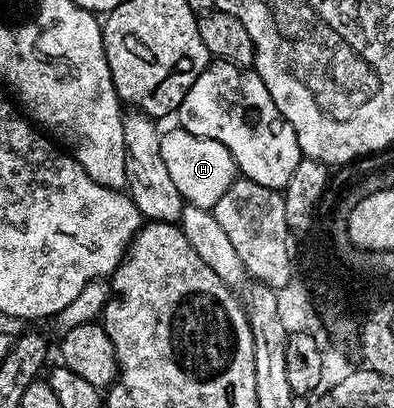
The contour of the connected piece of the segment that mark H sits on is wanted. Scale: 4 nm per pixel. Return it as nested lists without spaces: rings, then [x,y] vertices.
[[[181,129],[165,132],[160,141],[160,157],[164,157],[164,165],[172,177],[176,189],[180,189],[183,200],[192,206],[213,209],[220,197],[228,193],[239,174],[232,153],[220,141],[212,141],[204,137],[196,137]]]

